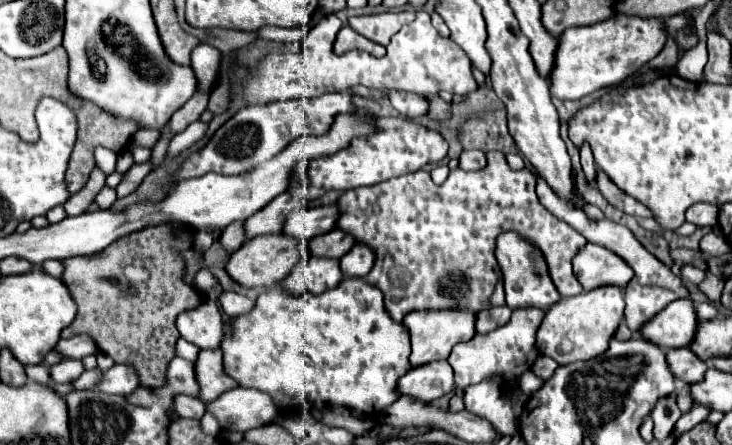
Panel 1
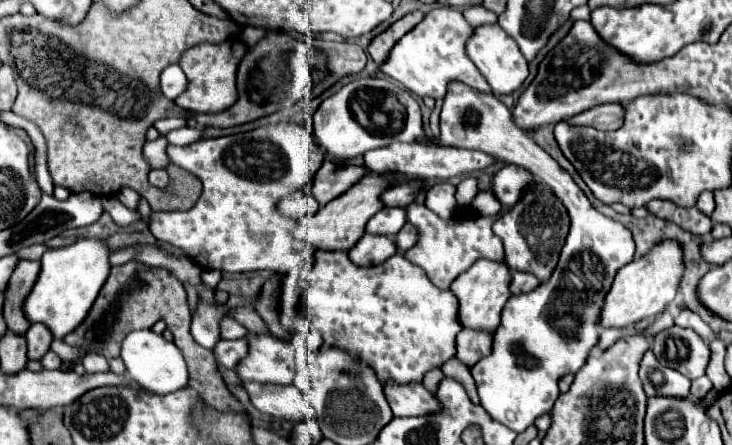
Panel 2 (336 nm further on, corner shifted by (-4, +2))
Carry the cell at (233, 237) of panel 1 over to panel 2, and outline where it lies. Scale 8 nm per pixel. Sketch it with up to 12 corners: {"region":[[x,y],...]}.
{"region":[[306,190],[278,202],[278,210],[296,220],[314,214],[318,200]]}

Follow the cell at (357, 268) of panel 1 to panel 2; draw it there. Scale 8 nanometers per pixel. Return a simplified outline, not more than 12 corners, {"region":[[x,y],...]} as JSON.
{"region":[[406,222],[396,236],[398,250],[406,252],[418,242],[418,228]]}

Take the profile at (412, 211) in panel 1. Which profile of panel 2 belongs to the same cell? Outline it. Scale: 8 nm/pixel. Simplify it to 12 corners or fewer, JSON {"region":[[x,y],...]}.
{"region":[[410,204],[420,240],[404,258],[448,290],[476,260],[502,260],[496,216],[440,220]]}

